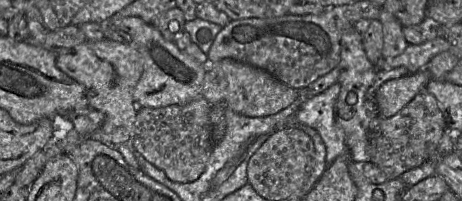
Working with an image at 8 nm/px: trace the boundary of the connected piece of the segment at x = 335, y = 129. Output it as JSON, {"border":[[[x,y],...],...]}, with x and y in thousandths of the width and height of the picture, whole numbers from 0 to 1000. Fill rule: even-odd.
{"border":[[[729,408],[699,458],[662,498],[641,562],[641,597],[682,642],[706,731],[708,826],[751,756],[745,662],[732,627],[723,522],[736,458]]]}

